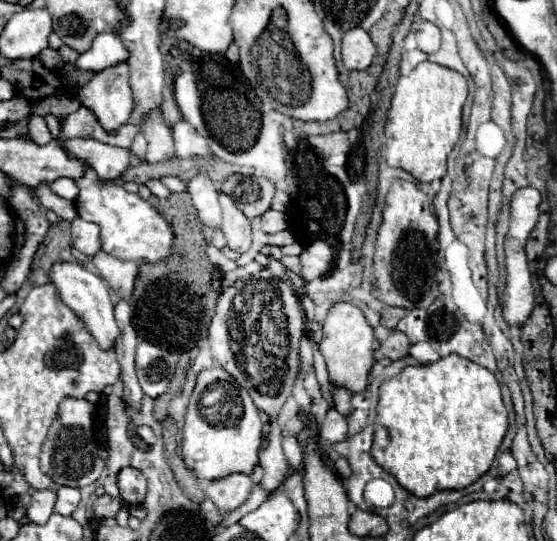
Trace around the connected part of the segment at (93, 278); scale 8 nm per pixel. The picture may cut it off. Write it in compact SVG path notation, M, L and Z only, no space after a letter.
M64 261L54 263L50 267L48 277L50 277L50 283L58 289L60 299L86 323L88 331L98 341L98 345L102 349L112 347L112 343L114 343L114 339L118 337L120 331L118 331L118 325L114 321L114 305L110 301L108 283L102 277L98 277L98 275L90 273L88 269L80 267L78 263L64 263Z

